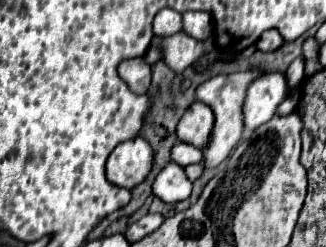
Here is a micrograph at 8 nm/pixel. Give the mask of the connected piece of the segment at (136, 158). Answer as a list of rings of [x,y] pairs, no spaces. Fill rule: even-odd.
[[[142,138],[120,144],[106,162],[106,178],[126,190],[142,184],[154,164],[152,146]]]

